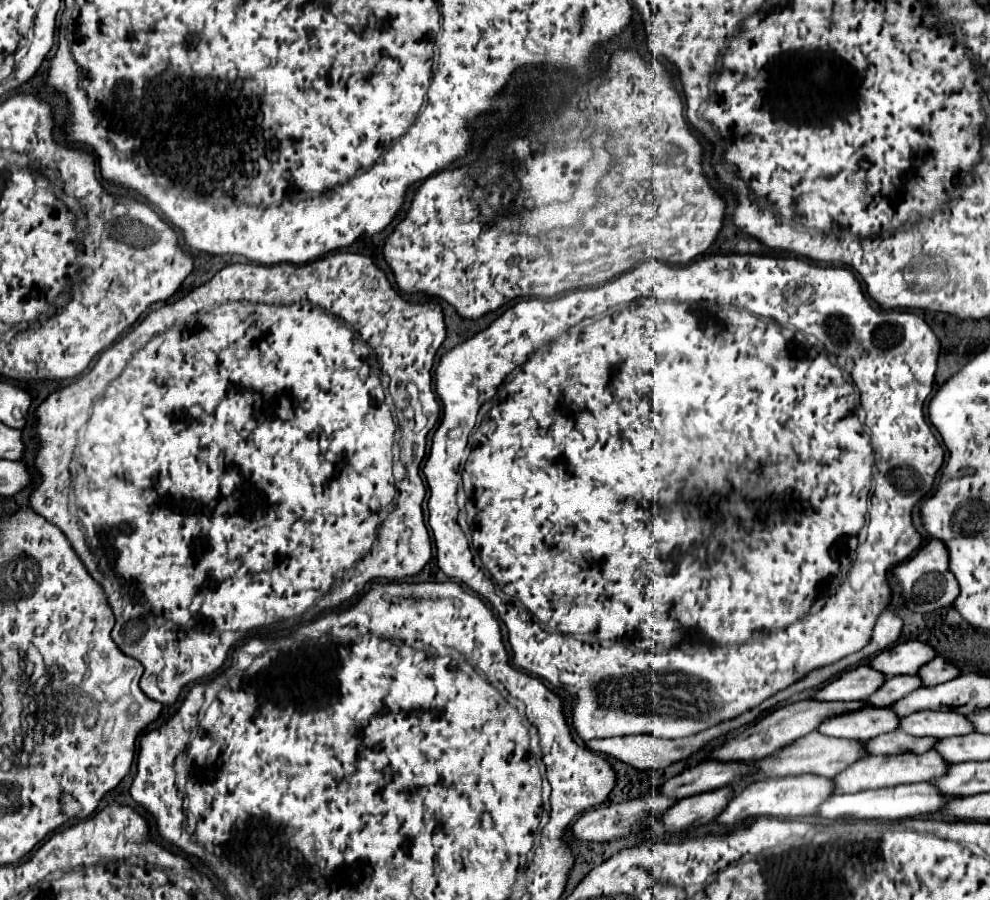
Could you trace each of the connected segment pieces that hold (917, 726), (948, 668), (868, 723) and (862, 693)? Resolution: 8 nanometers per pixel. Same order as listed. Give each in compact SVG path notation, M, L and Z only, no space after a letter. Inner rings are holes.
M917 711L901 719L901 729L907 735L915 737L951 737L951 735L967 735L973 731L971 723L955 713L955 711Z
M935 657L935 659L931 659L929 663L925 663L925 665L919 669L919 673L917 673L917 677L921 679L921 683L927 685L927 687L945 683L945 681L949 681L949 679L955 679L957 675L959 675L957 667L953 667L951 663L947 663L947 661L941 659L941 657Z
M861 709L845 715L833 715L825 719L817 731L827 737L845 737L845 739L871 739L881 733L895 731L899 719L887 709Z
M859 665L845 671L841 677L829 681L827 685L819 687L811 699L813 701L861 701L871 693L875 693L883 681L885 675L873 671L867 665Z

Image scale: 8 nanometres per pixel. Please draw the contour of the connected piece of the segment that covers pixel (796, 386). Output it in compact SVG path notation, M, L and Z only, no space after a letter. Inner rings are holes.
M737 253L727 255L711 254L711 257L704 256L699 261L691 263L689 267L671 267L671 265L661 265L655 259L647 259L647 261L639 263L635 269L623 273L621 277L617 277L613 281L607 281L605 285L593 285L593 287L595 288L579 287L579 289L571 289L571 291L565 291L565 293L561 293L557 297L551 297L551 299L523 299L523 301L515 303L513 307L509 307L491 327L487 327L485 331L477 333L475 337L471 337L469 341L457 345L455 349L451 349L449 353L445 353L441 357L441 361L439 361L439 365L435 369L435 391L441 397L441 403L443 403L443 419L441 419L441 425L437 427L437 431L433 435L433 445L431 445L431 451L429 451L429 459L427 459L425 469L423 469L425 471L425 477L427 477L429 491L431 491L431 497L429 497L429 525L433 529L433 537L435 537L435 545L437 545L437 565L441 567L441 571L447 577L451 577L453 581L457 579L457 583L463 583L469 589L473 589L479 595L483 595L499 611L499 615L501 615L501 619L503 619L503 623L507 625L507 631L509 631L509 645L511 645L511 651L513 651L513 663L519 669L523 669L527 673L533 673L539 679L549 681L555 689L563 689L565 695L569 695L569 699L571 699L571 711L573 711L573 727L575 727L577 735L583 741L589 741L589 739L605 739L605 737L621 737L621 735L641 735L641 733L655 735L655 737L663 737L663 739L679 739L679 737L687 737L687 735L693 735L697 731L703 731L707 727L713 727L713 725L717 725L721 721L733 719L733 717L737 717L737 715L741 715L741 713L757 707L763 699L767 699L767 697L775 695L777 691L789 687L791 683L795 683L797 679L801 679L809 671L813 671L817 667L823 667L823 665L829 665L833 661L839 661L845 655L855 653L861 647L865 647L865 643L869 643L871 629L875 625L877 615L881 611L885 611L885 607L891 601L891 589L887 585L887 573L889 573L889 569L893 569L895 565L903 563L919 547L919 543L921 543L921 537L919 537L919 533L915 531L915 527L911 523L911 511L919 503L919 499L923 499L931 491L933 481L935 481L935 475L937 475L939 467L943 465L945 451L939 445L939 441L935 439L935 435L933 435L933 431L931 431L931 427L929 427L929 423L925 419L925 413L923 413L925 399L929 397L929 393L933 389L933 377L935 377L937 357L939 357L939 341L937 341L935 333L929 329L929 325L919 315L905 313L905 311L881 311L881 309L873 309L869 305L869 301L863 297L861 285L853 277L851 271L847 271L843 267L817 266L807 262L807 260L796 257L767 257L767 255L743 255ZM695 301L713 301L713 303L719 303L719 305L733 305L733 307L729 307L729 309L687 309L687 307L719 307L719 305L713 305L713 303L695 303ZM613 305L620 305L622 307L621 309L617 309L617 311L607 313L608 309L613 307ZM593 315L597 315L601 319L597 319L597 321L586 319L583 321L585 317L593 317ZM517 367L519 367L519 373L515 375L515 379L509 381L509 383L505 383L505 379L509 377L509 373L515 371ZM501 383L505 383L505 389L501 391L499 399L493 401L493 405L485 413L481 413L481 419L479 419L479 425L477 425L477 411L481 409L481 403L487 403L489 399L493 399L493 395L497 393L497 387ZM853 383L859 389L865 389L865 413L869 415L869 431L873 435L873 451L871 451L871 439L863 431L863 425L859 423L857 413L855 413L857 395L855 395L855 389L853 389L855 385ZM465 443L469 443L469 451L471 453L469 453L469 459L467 459L467 463L463 465L463 471L461 471L461 463L463 463L463 457L465 457ZM873 453L875 453L875 459L877 459L877 473L873 475L875 491L871 493L869 491L871 489L871 473L873 473L873 463L875 463L873 461ZM461 477L463 477L463 491L469 495L469 503L465 505L465 509L467 509L467 521L469 521L469 525L473 529L471 545L473 545L475 553L479 555L479 559L483 561L483 565L493 575L495 583L499 583L499 587L507 595L511 595L513 599L517 599L527 610L513 603L501 601L501 597L495 593L493 579L489 577L489 573L481 571L481 565L475 563L475 559L473 559L473 555L469 551L469 543L465 543L467 537L465 537L465 533L461 531L461 527L457 523L457 515L459 515L459 507L457 507L457 483L461 483ZM867 513L869 513L869 523L865 519ZM855 565L861 567L861 585L853 585L853 577L851 575L853 575L853 567ZM530 613L535 619L539 619L541 623L549 625L553 631L559 631L559 627L567 627L569 631L563 631L563 633L569 633L569 635L557 635L557 633L545 633L545 631L541 631L541 627L537 627L537 621L532 618Z

